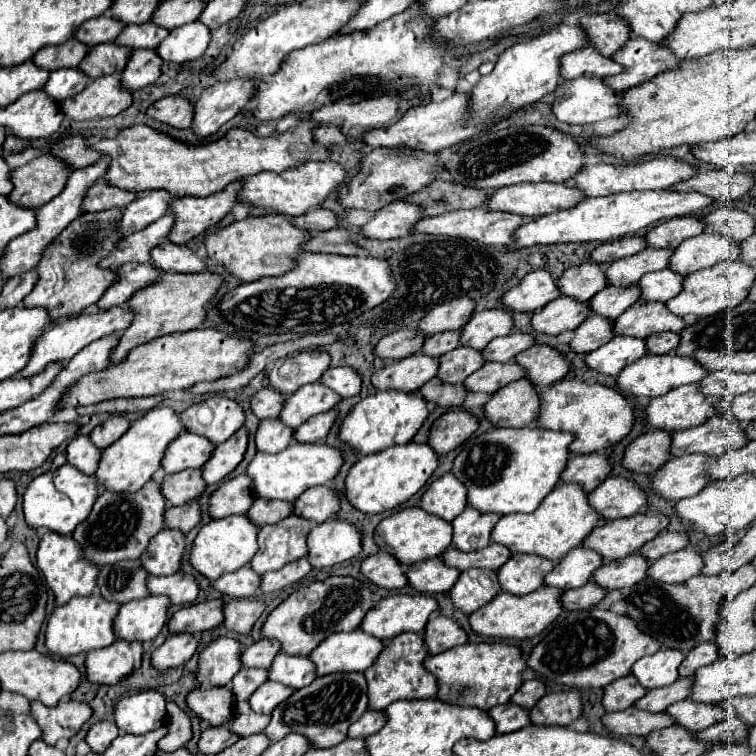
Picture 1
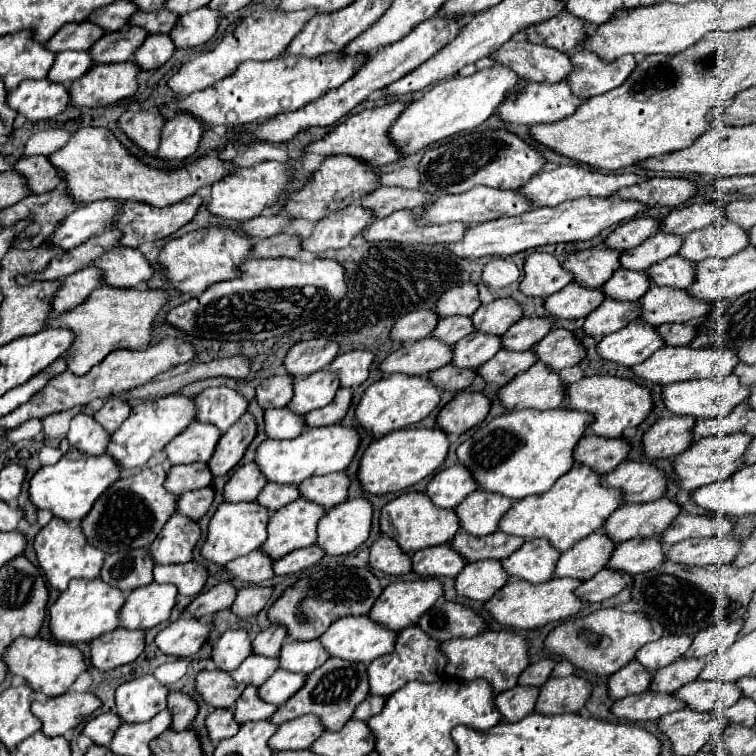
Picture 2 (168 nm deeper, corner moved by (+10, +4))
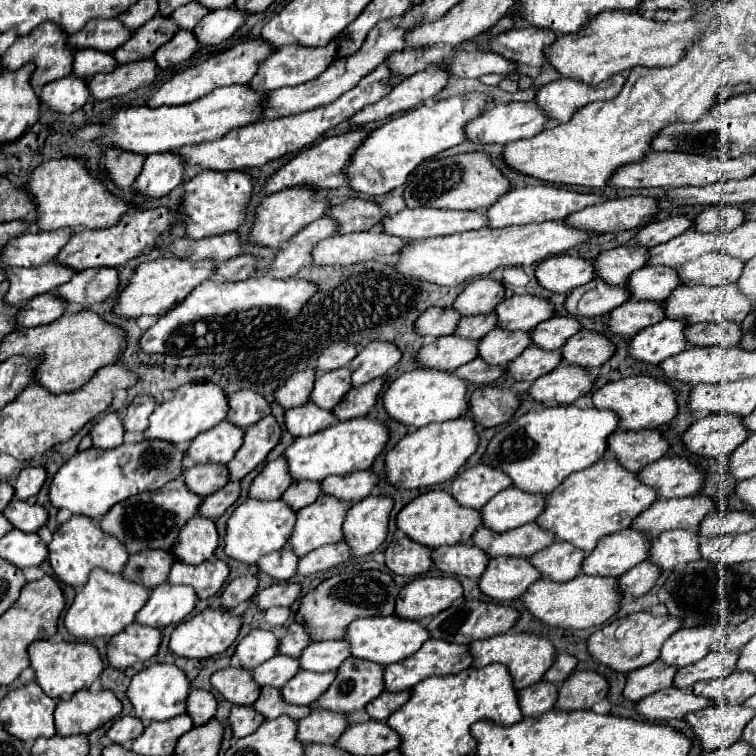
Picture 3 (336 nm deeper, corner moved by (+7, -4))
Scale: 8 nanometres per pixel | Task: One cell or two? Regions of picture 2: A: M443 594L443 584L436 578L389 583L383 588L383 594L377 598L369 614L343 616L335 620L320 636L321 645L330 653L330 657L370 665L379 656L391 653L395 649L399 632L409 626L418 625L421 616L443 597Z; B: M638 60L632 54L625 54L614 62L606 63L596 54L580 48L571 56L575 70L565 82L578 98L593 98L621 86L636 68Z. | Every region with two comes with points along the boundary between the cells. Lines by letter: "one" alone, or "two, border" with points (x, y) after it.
A: two, border (367, 616), (383, 624), (398, 633)
B: one

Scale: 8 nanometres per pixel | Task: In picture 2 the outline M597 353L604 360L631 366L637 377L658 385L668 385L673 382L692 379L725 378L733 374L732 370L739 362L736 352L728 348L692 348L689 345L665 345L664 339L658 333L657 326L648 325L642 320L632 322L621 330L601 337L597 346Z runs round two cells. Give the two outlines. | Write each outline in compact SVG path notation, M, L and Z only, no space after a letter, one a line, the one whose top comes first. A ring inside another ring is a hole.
M638 320L608 336L601 337L597 353L604 360L631 366L641 364L665 346L657 326Z
M665 345L641 364L634 365L632 370L637 377L649 383L668 385L673 382L692 379L725 378L733 374L732 370L738 362L739 357L737 357L736 352L728 348L692 348L689 345Z

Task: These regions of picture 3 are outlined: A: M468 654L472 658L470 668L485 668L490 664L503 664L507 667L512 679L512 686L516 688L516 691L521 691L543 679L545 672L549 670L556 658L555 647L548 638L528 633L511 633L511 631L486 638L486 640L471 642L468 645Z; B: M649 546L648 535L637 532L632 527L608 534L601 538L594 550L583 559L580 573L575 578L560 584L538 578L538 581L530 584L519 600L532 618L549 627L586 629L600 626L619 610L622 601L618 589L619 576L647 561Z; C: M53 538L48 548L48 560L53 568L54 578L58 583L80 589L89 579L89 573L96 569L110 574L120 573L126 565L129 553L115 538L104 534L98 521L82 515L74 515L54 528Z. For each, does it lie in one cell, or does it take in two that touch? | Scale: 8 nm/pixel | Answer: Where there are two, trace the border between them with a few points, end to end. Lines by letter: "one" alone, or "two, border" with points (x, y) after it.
A: one
B: two, border (580, 573), (610, 576), (617, 579)
C: one

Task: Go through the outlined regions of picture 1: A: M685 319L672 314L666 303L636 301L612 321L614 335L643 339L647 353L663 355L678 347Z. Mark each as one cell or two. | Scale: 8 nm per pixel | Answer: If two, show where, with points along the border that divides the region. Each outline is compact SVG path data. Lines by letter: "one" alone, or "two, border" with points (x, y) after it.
A: two, border (678, 332), (670, 330), (658, 331), (650, 333), (643, 339)

